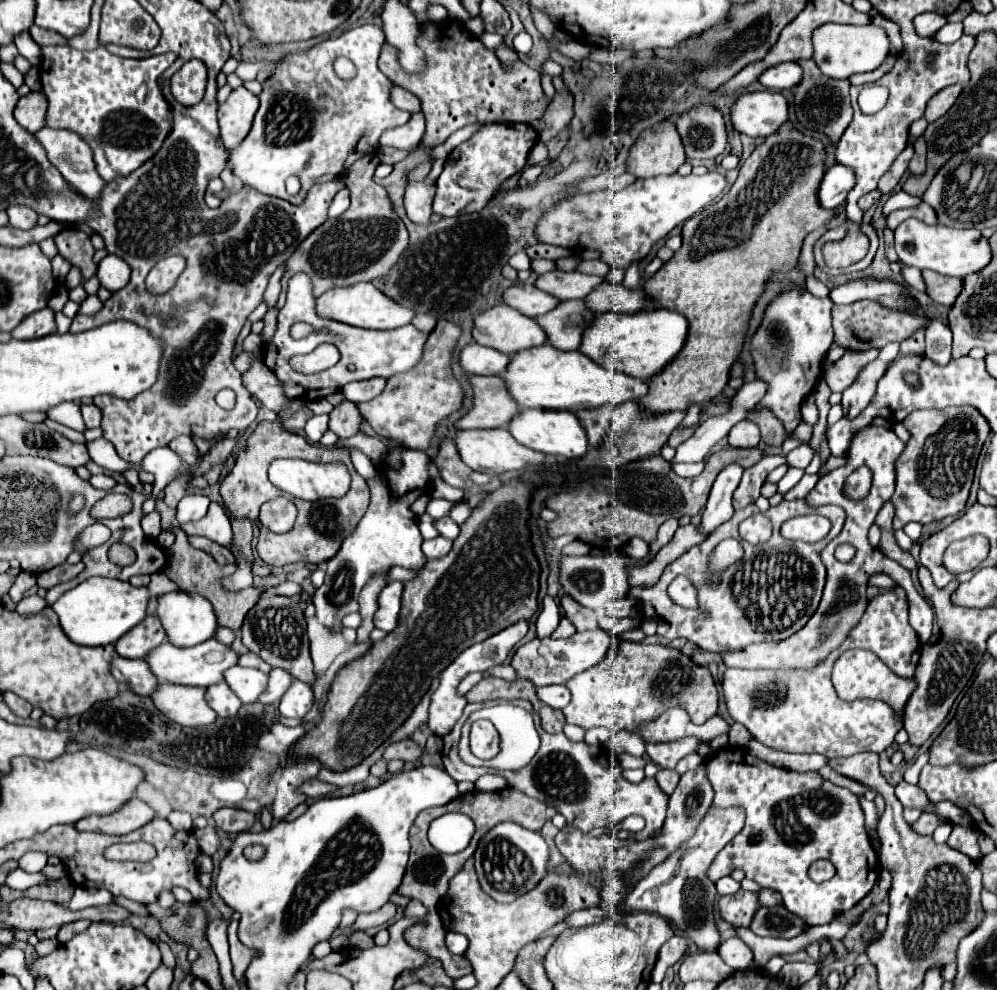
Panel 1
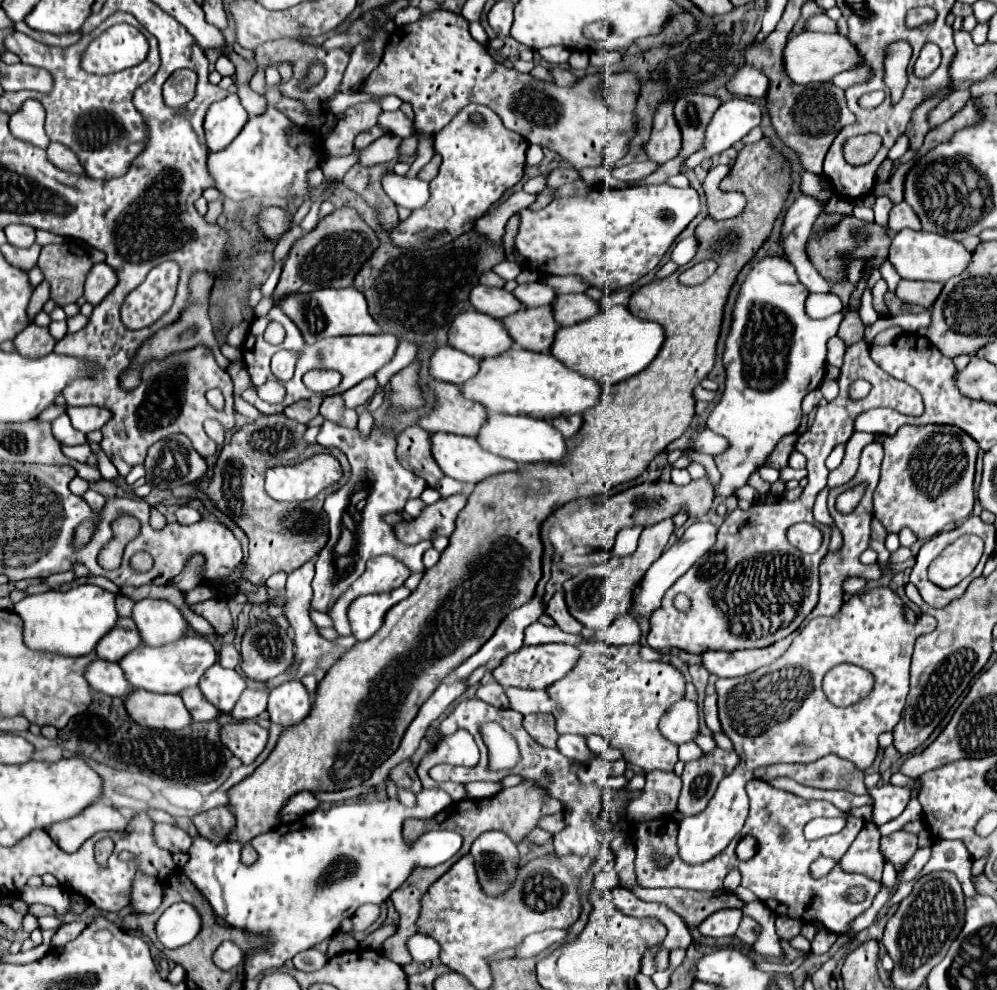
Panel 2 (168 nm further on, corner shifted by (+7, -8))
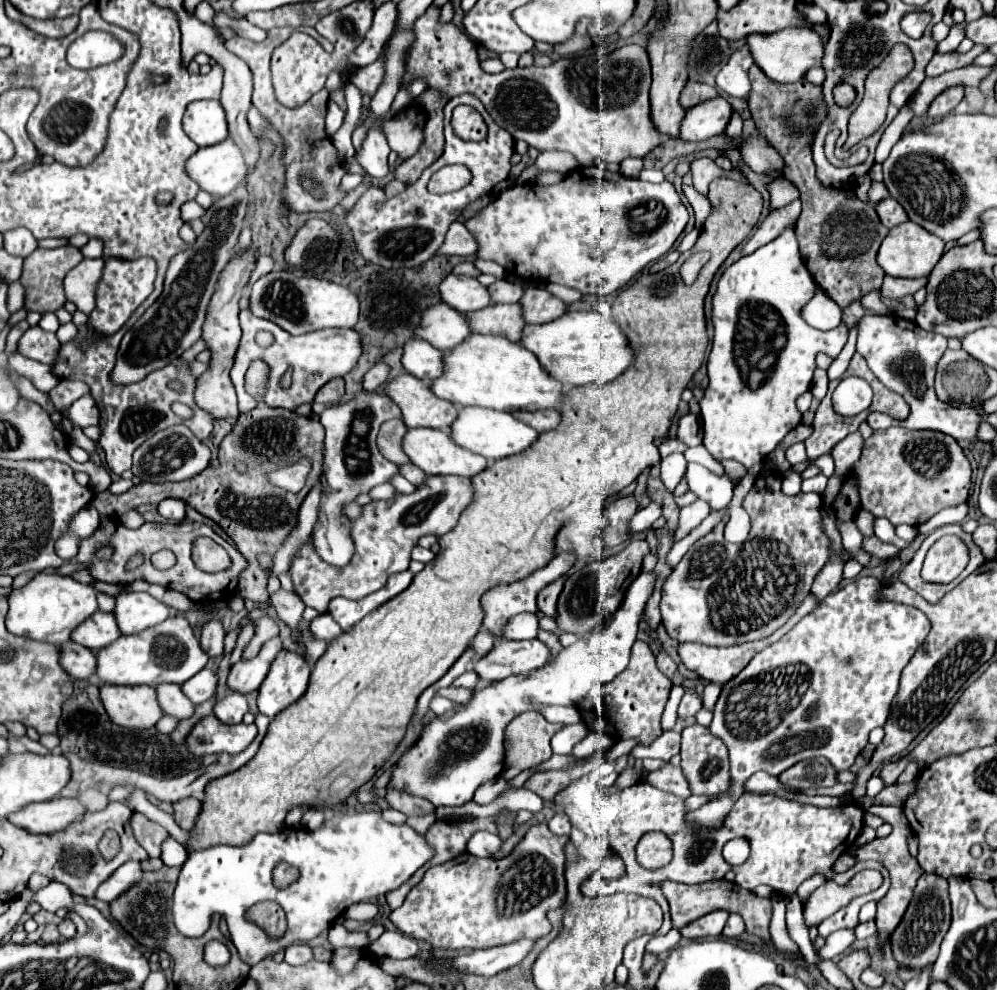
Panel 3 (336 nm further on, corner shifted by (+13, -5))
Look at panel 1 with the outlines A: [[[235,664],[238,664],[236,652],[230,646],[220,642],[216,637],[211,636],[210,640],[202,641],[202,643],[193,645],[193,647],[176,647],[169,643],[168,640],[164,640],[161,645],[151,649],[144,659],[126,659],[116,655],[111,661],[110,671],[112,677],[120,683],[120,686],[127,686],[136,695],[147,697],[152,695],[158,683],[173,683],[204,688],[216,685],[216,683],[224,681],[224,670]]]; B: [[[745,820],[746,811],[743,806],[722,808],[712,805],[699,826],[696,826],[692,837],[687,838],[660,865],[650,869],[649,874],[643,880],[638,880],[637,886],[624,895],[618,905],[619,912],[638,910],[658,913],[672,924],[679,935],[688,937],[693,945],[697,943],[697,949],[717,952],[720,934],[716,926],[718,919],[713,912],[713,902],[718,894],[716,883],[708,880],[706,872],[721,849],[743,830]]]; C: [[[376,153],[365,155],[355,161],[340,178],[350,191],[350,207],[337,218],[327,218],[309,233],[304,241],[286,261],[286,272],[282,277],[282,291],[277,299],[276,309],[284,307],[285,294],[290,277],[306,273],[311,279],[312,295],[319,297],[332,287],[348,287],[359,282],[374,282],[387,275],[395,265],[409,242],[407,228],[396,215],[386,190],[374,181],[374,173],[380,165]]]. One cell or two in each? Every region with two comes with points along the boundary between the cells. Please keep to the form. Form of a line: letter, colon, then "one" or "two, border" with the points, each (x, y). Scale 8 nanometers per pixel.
A: two, border (144, 659), (147, 667), (158, 682)
B: one
C: one

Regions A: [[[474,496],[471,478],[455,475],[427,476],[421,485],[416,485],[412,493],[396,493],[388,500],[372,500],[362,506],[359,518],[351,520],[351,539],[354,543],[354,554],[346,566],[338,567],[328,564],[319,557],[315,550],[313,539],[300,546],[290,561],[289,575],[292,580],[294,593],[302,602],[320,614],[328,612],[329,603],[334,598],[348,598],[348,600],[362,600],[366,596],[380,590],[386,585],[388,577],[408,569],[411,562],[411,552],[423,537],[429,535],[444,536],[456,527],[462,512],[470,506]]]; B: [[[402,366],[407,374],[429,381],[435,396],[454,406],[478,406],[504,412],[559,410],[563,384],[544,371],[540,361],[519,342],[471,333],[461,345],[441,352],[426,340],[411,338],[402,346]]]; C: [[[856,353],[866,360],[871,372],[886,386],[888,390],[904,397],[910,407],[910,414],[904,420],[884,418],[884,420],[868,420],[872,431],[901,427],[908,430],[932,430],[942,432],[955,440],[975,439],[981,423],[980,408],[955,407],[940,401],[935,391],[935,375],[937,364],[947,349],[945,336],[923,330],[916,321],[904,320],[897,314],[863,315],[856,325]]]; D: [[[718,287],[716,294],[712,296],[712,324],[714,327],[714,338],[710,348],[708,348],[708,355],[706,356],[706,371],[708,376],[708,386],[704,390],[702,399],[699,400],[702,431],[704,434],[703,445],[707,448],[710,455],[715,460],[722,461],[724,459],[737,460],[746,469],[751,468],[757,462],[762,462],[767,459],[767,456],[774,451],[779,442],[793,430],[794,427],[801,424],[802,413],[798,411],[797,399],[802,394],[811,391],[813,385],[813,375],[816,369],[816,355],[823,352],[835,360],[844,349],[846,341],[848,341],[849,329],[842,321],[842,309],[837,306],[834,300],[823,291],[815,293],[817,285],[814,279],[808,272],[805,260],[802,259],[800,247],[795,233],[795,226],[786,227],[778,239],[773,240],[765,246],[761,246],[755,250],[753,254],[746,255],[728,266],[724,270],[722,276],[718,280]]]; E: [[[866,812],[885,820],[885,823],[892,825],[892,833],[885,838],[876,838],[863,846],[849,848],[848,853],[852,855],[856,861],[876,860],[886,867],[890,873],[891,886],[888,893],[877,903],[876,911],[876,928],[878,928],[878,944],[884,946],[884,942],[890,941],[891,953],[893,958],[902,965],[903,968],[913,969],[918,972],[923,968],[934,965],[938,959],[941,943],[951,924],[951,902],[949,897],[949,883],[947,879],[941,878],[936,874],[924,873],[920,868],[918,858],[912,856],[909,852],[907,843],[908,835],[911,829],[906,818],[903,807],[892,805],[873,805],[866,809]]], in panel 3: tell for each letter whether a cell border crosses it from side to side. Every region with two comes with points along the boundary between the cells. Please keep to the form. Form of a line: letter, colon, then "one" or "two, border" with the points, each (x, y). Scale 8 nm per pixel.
A: one
B: two, border (443, 353), (441, 355), (443, 371), (439, 376), (433, 377), (429, 381)
C: one
D: two, border (815, 293), (800, 310), (800, 316), (809, 325), (822, 330), (831, 329), (842, 322)
E: two, border (923, 872), (917, 880), (910, 901), (891, 933), (889, 940)

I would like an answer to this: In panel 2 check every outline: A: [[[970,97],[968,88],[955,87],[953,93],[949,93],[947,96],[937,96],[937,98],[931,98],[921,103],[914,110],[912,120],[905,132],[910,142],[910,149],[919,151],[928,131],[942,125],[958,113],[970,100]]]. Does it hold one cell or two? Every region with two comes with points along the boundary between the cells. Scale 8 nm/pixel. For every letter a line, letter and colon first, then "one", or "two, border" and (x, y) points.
A: two, border (943, 96), (927, 113), (926, 120), (930, 129)

